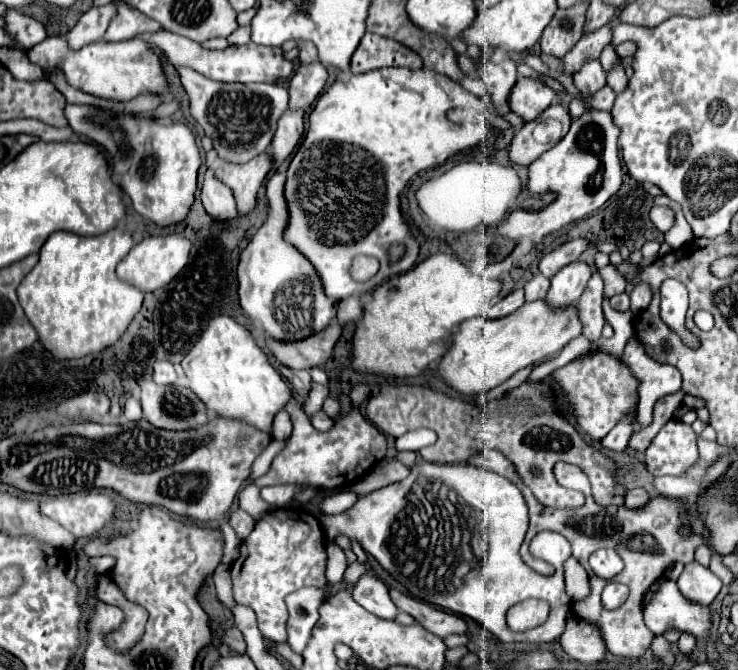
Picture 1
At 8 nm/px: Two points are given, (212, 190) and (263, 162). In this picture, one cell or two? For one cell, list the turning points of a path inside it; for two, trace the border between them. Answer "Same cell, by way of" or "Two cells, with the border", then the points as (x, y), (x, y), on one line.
Two cells, with the border (208, 174), (213, 174), (218, 180), (222, 181), (222, 184), (225, 184), (232, 190), (237, 204), (238, 218)

